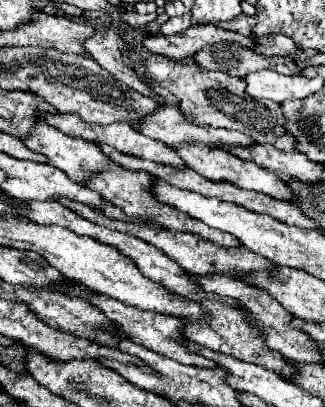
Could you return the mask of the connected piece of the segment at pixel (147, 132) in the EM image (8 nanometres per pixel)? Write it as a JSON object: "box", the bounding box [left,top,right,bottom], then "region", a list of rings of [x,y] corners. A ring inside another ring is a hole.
{"box":[132,84,254,146],"region":[[[154,84],[152,88],[154,88],[154,92],[158,92],[158,94],[164,98],[164,102],[162,102],[162,104],[158,102],[158,108],[156,108],[152,114],[148,114],[146,118],[132,122],[132,126],[134,126],[138,132],[142,132],[144,136],[150,136],[150,138],[154,138],[154,140],[160,140],[160,142],[164,142],[164,144],[168,144],[168,146],[176,146],[176,144],[196,144],[196,142],[222,142],[222,144],[236,144],[236,146],[254,144],[254,140],[250,140],[250,136],[244,136],[242,132],[224,130],[224,128],[208,128],[208,130],[206,130],[206,128],[202,128],[202,126],[196,126],[194,122],[190,122],[190,118],[184,116],[184,112],[180,110],[180,102],[178,102],[168,90],[156,86],[156,84]]]}

